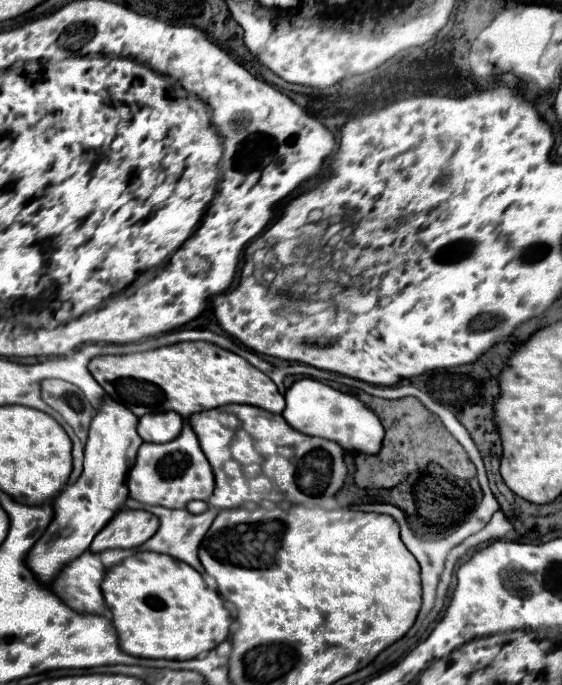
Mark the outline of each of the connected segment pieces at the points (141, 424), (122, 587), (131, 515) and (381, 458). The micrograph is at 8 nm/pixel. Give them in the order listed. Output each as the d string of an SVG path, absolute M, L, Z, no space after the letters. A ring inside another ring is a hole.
M176 412L148 414L138 420L138 434L144 442L168 442L180 434L184 418Z
M136 552L124 558L120 564L106 570L106 576L102 580L102 594L108 610L112 612L120 648L138 658L190 660L202 652L216 648L222 640L226 640L230 632L232 616L222 606L220 596L204 584L202 576L194 568L172 556L162 556L156 552Z
M122 508L90 544L92 552L108 548L136 548L158 530L158 518L146 510Z
M372 396L372 400L366 398L362 402L372 404L372 410L380 418L380 422L386 430L386 436L384 436L380 454L376 454L376 456L358 454L356 456L358 470L354 474L354 480L360 488L398 486L402 480L406 480L408 474L412 474L412 470L420 470L430 462L440 464L450 474L454 474L456 478L462 478L462 480L470 480L476 476L476 468L474 468L472 460L468 458L468 454L464 452L464 448L460 448L460 444L456 444L456 440L444 428L440 418L436 414L428 412L428 408L424 408L424 404L420 404L420 400L416 400L416 398L384 400L384 398ZM400 432L402 432L402 436L400 436Z

